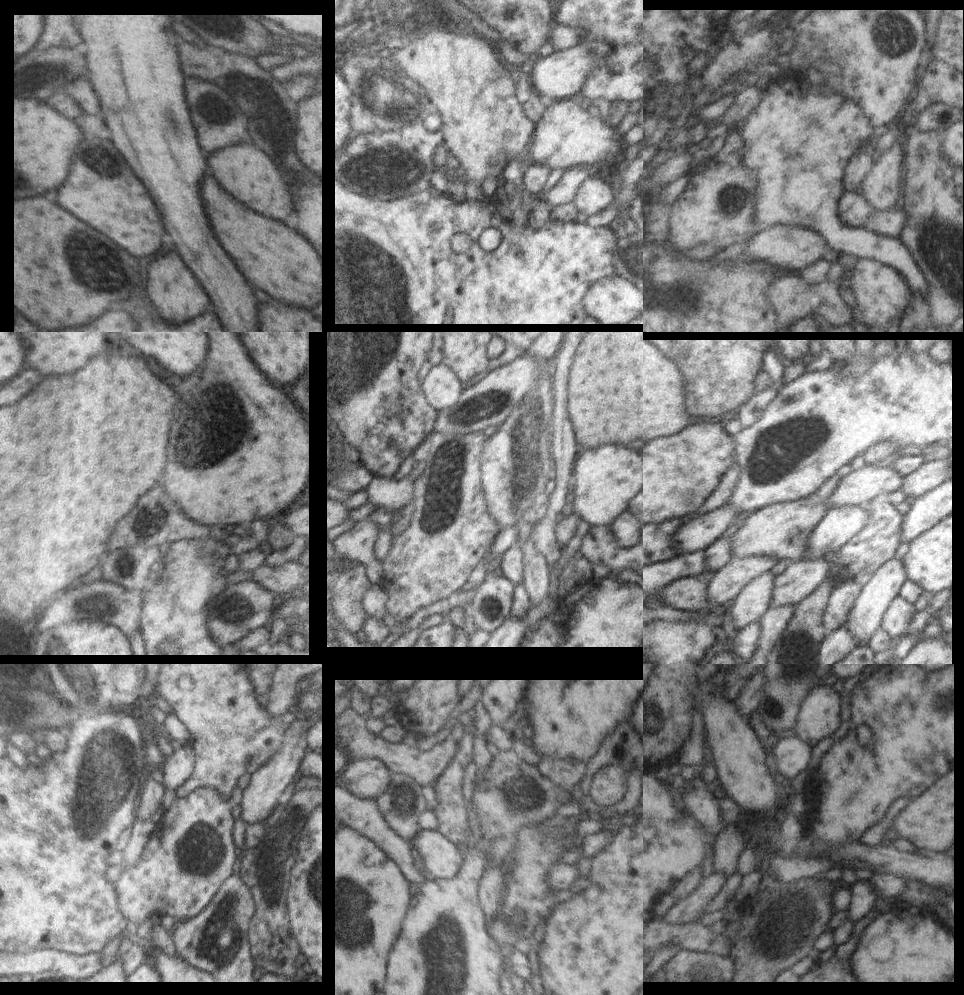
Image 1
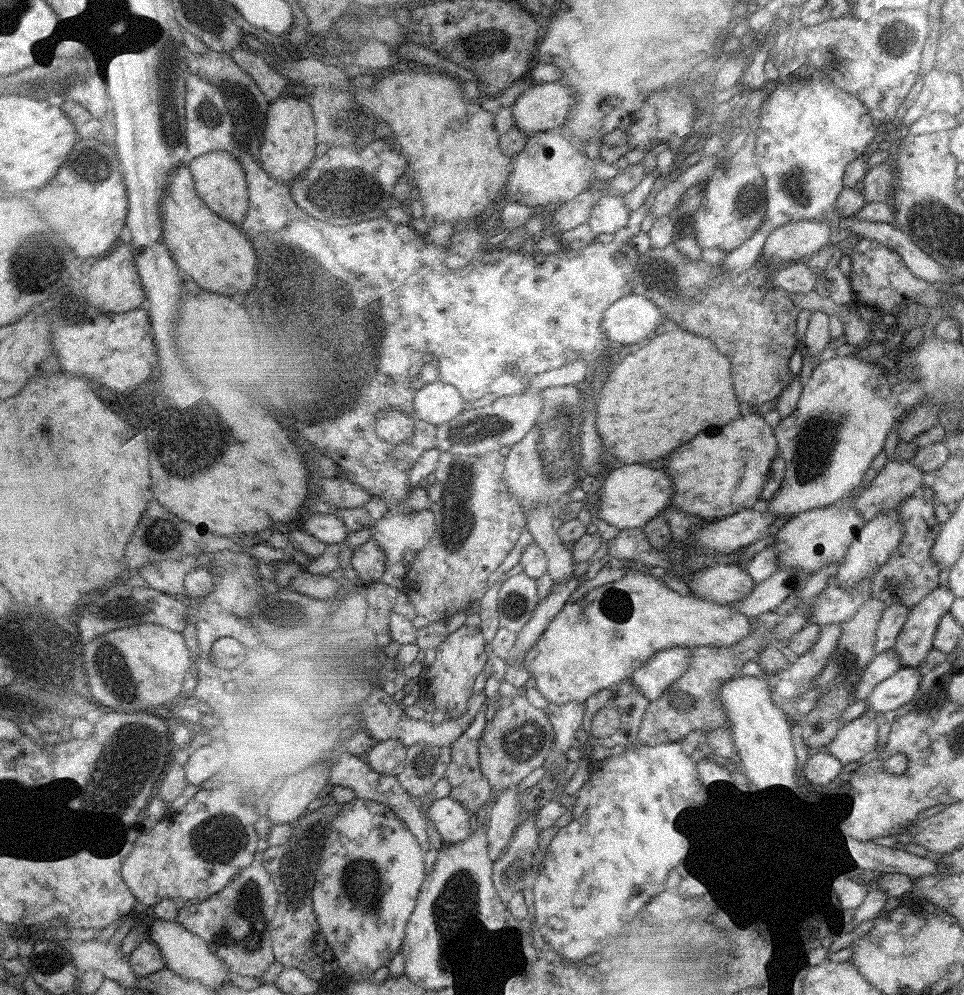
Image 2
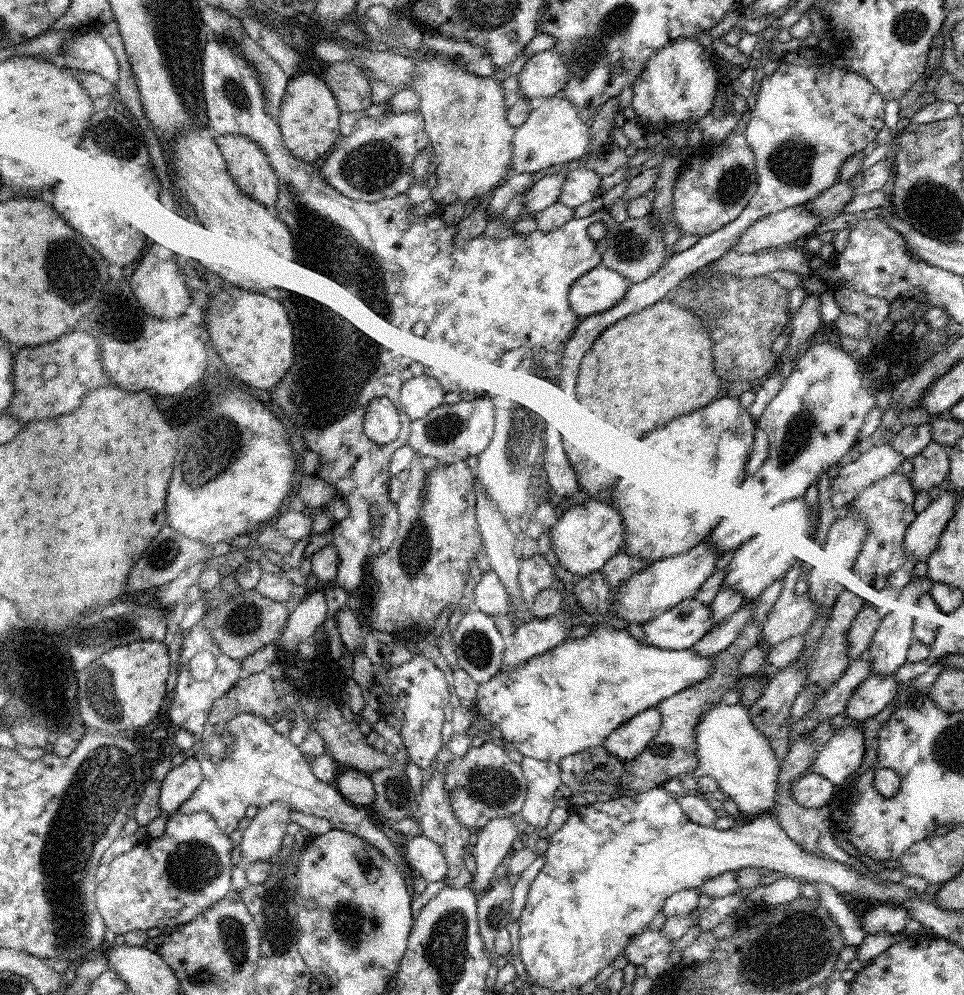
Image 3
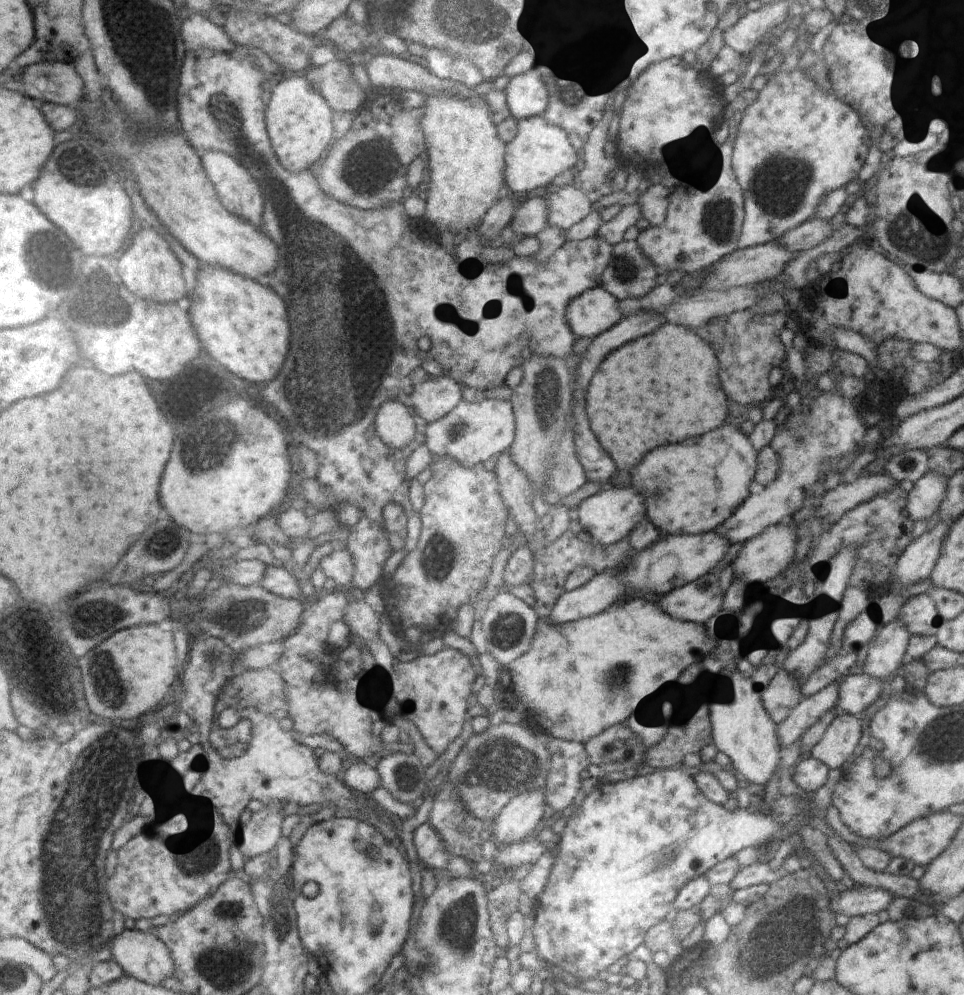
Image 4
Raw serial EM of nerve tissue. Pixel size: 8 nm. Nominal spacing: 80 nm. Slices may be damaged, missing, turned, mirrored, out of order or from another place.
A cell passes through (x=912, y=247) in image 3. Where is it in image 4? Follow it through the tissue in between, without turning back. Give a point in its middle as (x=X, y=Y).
(x=945, y=288)

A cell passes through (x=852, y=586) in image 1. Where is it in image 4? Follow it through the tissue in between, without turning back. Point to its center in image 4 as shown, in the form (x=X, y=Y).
(x=861, y=631)

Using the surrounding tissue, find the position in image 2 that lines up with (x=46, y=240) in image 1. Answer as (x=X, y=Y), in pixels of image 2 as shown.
(x=4, y=243)

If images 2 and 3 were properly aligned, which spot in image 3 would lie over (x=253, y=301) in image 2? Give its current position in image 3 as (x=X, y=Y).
(x=287, y=297)

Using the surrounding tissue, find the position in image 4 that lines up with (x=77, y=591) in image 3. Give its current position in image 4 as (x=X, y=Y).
(x=73, y=572)

